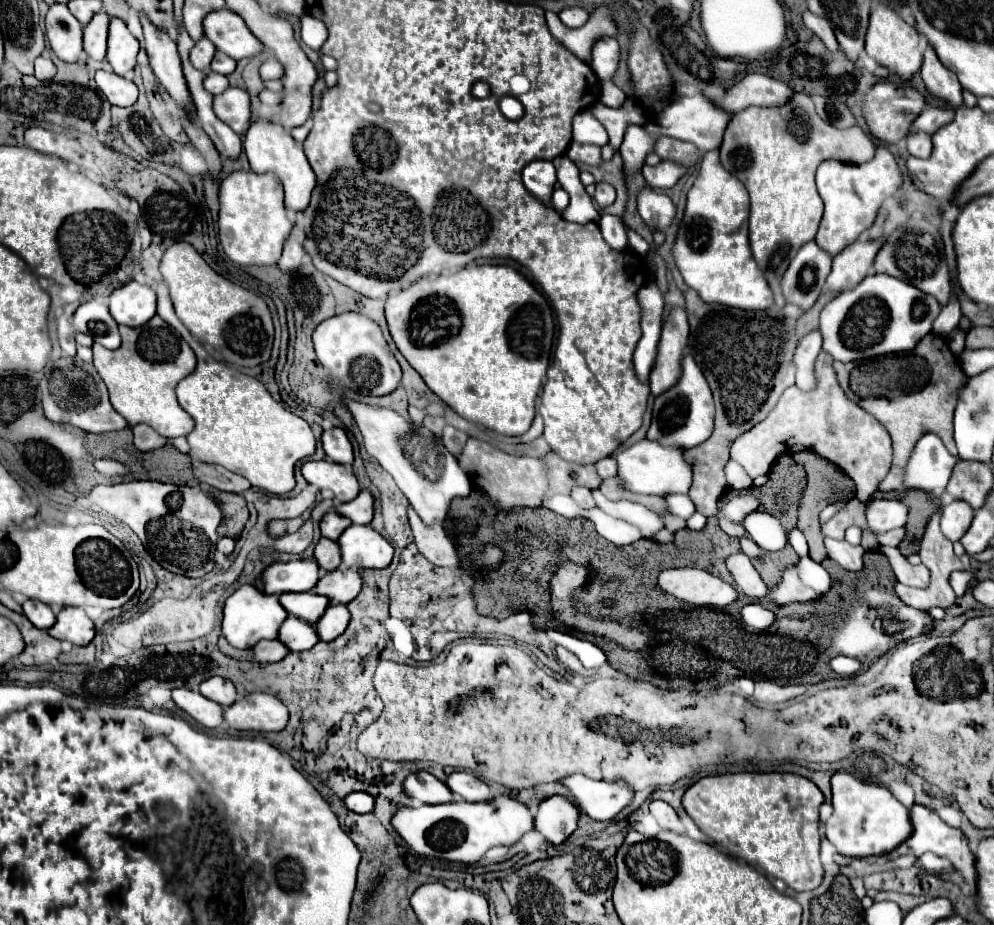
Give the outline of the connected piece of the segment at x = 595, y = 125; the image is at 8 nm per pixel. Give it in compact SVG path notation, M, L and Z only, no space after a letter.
M582 110L574 118L572 138L580 144L596 144L604 146L608 142L606 128L594 118L592 112Z

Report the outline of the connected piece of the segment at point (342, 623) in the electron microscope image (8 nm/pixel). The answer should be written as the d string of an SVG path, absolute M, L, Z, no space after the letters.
M330 604L328 610L324 612L324 616L320 618L320 622L316 624L316 630L320 630L320 640L334 640L338 638L344 628L350 622L350 612L348 606L340 606L340 604Z

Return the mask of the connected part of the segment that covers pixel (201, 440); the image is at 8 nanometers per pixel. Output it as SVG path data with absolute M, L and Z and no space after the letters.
M166 282L156 286L156 294L158 314L182 334L198 358L196 370L176 386L180 406L194 418L194 430L186 436L190 456L208 464L220 464L266 492L288 494L294 488L294 464L312 456L316 450L310 424L278 404L260 380L214 360L192 334L184 334L184 326L174 314Z

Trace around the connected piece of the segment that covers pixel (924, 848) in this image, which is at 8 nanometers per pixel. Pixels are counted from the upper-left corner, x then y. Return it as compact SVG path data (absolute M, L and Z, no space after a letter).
M920 804L912 806L912 810L910 810L910 822L914 826L912 836L908 840L904 840L896 850L892 850L886 858L894 860L894 858L898 858L902 854L914 854L918 858L924 852L932 852L936 856L944 856L944 858L948 858L954 864L956 870L960 870L964 874L964 878L970 884L972 892L976 892L976 864L974 864L976 860L974 860L974 856L972 856L972 852L968 848L968 842L966 842L964 834L960 830L944 824L936 812L932 812L932 810L928 810L926 806L920 806Z

